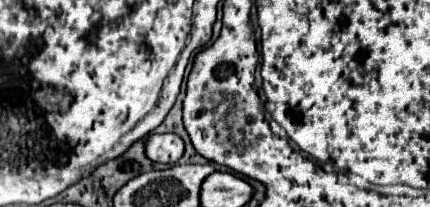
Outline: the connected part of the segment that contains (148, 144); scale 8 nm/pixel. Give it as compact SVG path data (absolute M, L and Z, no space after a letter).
M151 133L145 139L145 155L155 163L175 165L177 159L183 155L183 141L175 133Z

